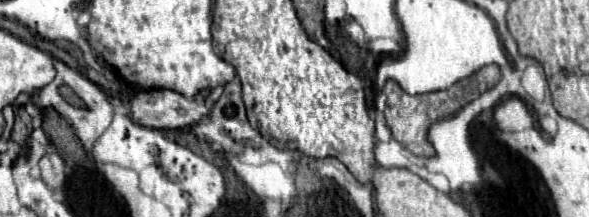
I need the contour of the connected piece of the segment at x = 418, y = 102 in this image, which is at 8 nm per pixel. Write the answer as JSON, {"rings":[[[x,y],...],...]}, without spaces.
{"rings":[[[389,80],[385,84],[385,94],[387,94],[387,108],[385,108],[385,118],[387,118],[387,124],[393,132],[393,138],[403,144],[409,152],[417,154],[417,156],[433,156],[433,148],[431,144],[427,142],[427,128],[431,122],[439,120],[439,118],[445,118],[449,116],[451,112],[457,110],[455,106],[455,98],[449,96],[447,90],[443,92],[429,92],[429,94],[417,94],[417,96],[411,96],[407,94],[405,90],[401,90],[393,80]]]}

